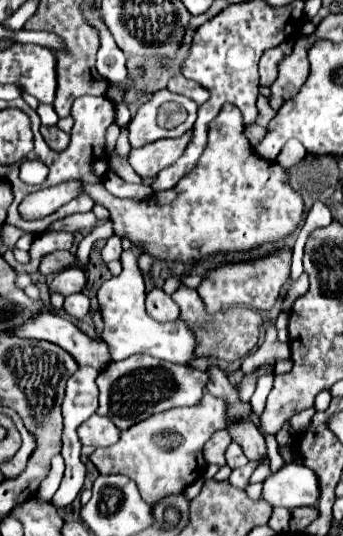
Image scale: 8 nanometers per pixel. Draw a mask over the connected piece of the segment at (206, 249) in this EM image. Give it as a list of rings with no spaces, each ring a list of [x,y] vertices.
[[[226,103],[217,117],[209,123],[209,145],[205,147],[205,153],[197,163],[197,169],[185,175],[173,189],[153,193],[153,197],[147,197],[143,201],[133,201],[133,199],[119,199],[111,195],[103,187],[103,183],[83,185],[80,181],[69,181],[27,195],[19,205],[19,213],[23,219],[43,219],[45,215],[55,213],[57,207],[61,207],[63,203],[86,192],[91,195],[95,203],[103,205],[111,213],[111,221],[115,223],[115,235],[119,235],[121,239],[127,237],[133,245],[141,245],[143,253],[155,259],[181,261],[181,263],[201,259],[201,255],[209,255],[215,251],[249,249],[265,241],[283,239],[297,227],[303,213],[303,199],[291,189],[291,185],[287,183],[287,171],[279,163],[271,163],[251,155],[251,143],[247,141],[243,131],[244,123],[240,110]]]

